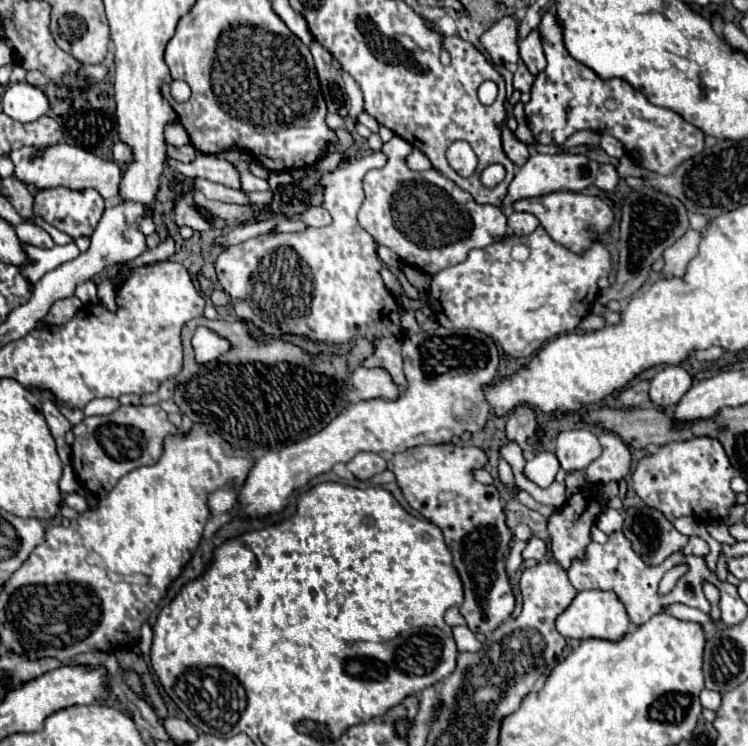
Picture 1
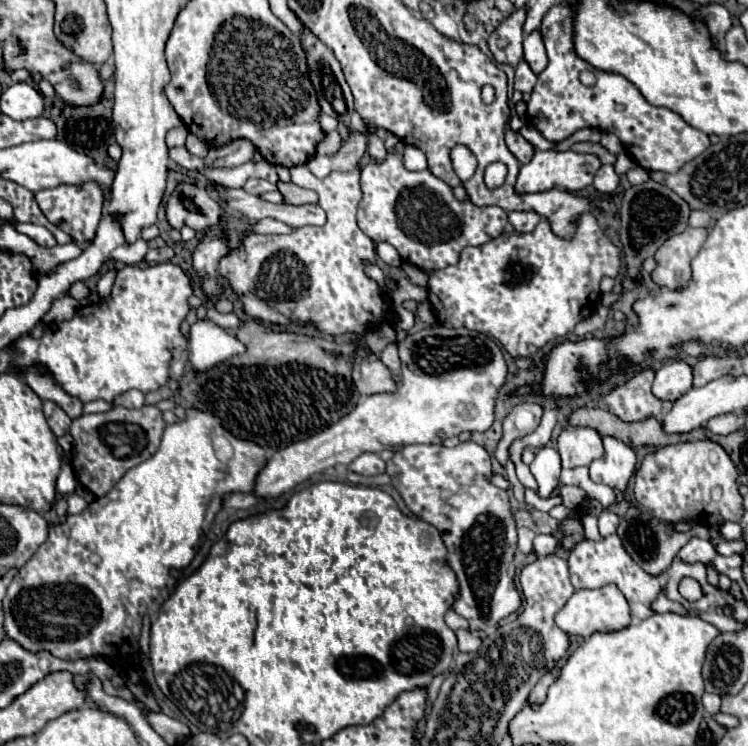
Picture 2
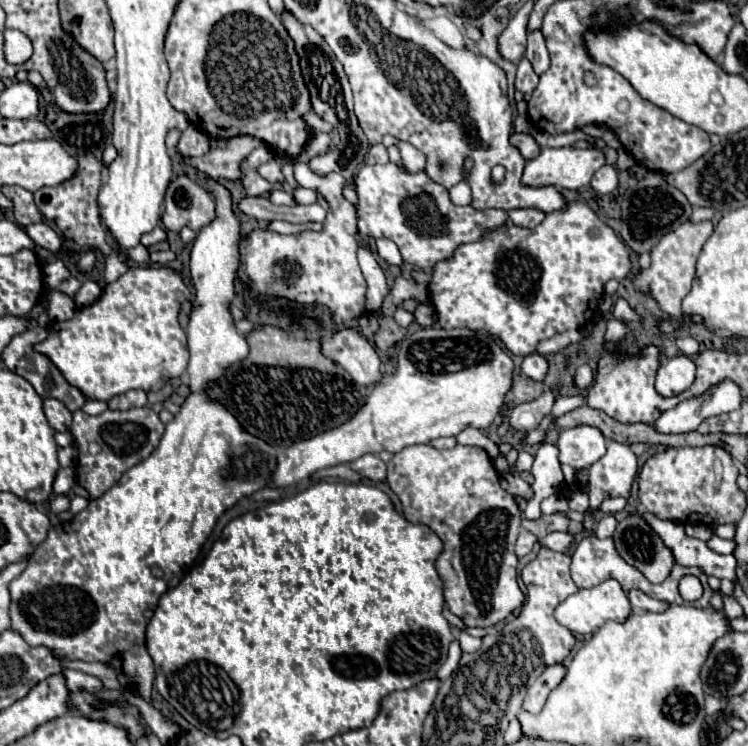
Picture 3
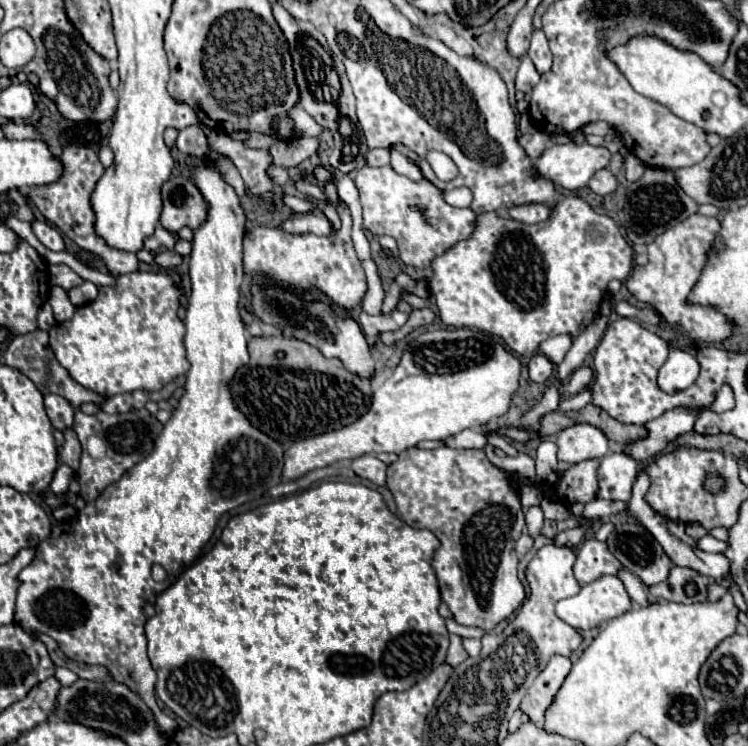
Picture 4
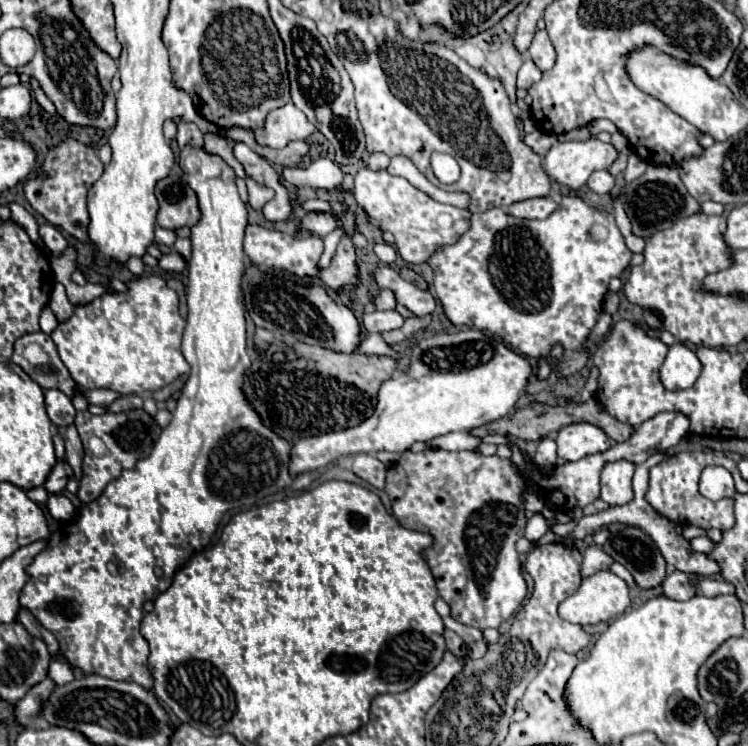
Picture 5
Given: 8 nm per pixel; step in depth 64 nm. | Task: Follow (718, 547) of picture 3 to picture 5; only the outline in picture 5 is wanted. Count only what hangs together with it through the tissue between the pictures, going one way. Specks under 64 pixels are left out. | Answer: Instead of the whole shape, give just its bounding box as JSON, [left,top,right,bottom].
[690,536,716,554]

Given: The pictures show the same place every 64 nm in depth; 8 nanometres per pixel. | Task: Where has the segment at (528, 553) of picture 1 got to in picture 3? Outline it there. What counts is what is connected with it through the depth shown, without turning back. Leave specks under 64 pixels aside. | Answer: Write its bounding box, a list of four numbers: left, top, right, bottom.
[538,532,574,552]

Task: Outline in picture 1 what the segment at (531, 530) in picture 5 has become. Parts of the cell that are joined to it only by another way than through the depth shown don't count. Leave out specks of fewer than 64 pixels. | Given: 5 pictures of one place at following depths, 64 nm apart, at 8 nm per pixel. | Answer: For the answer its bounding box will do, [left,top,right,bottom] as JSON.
[524,450,560,488]

